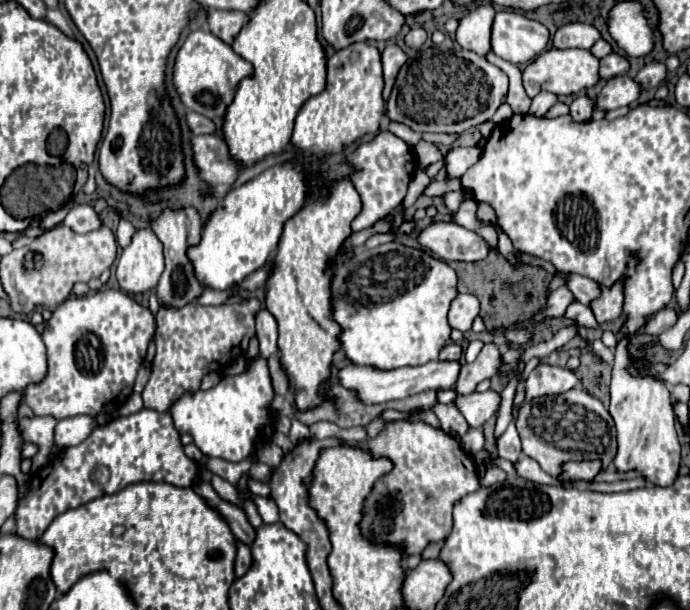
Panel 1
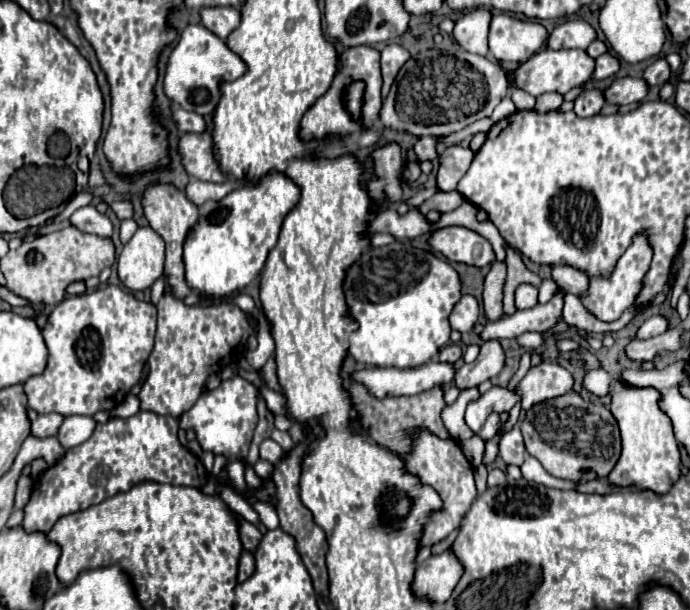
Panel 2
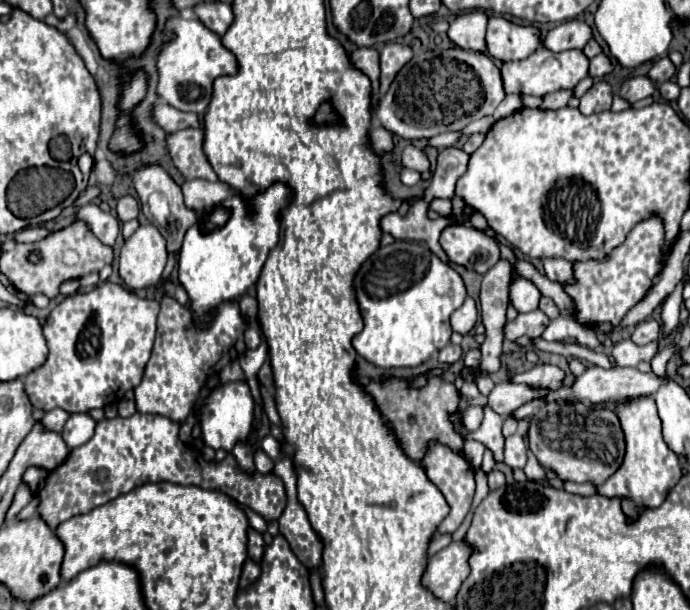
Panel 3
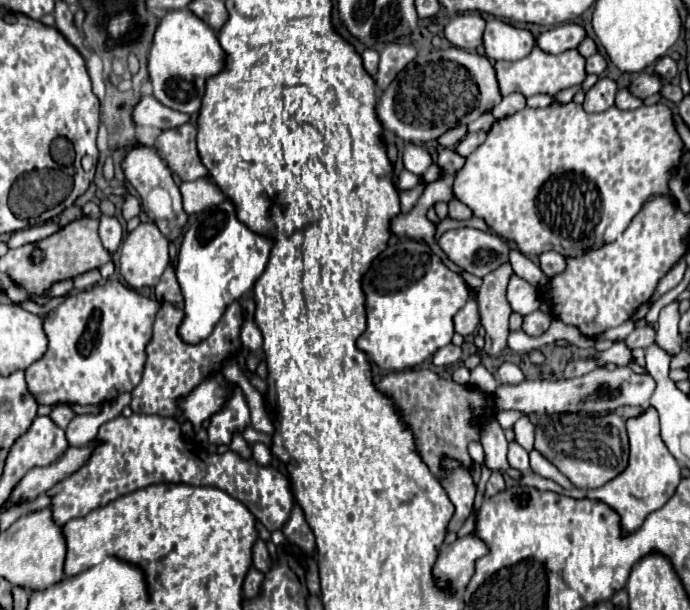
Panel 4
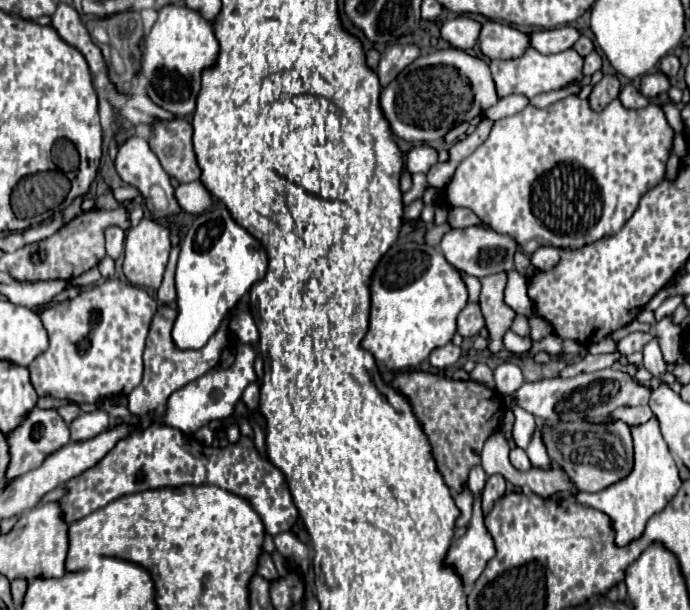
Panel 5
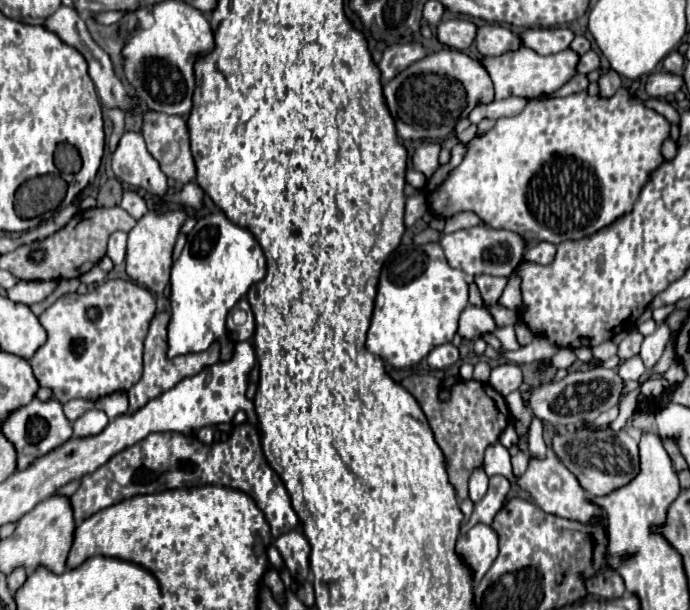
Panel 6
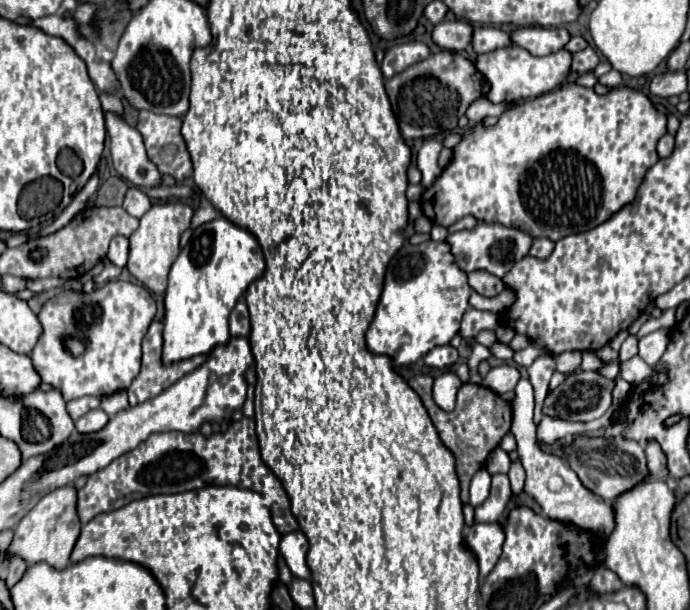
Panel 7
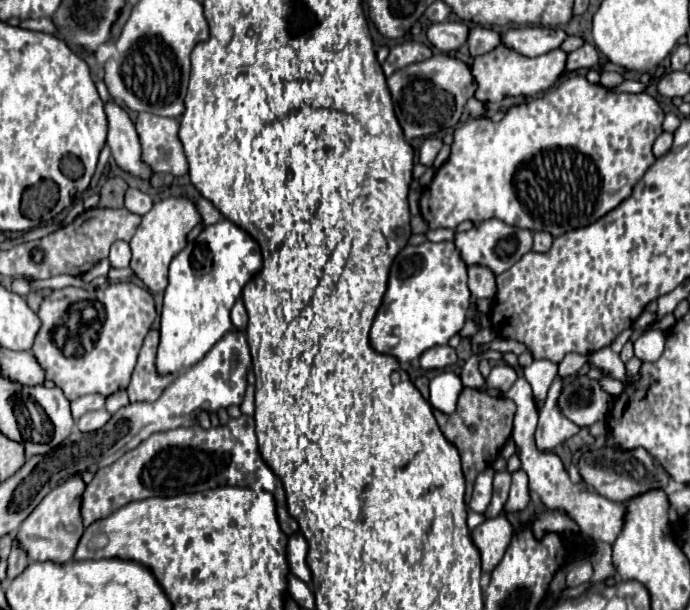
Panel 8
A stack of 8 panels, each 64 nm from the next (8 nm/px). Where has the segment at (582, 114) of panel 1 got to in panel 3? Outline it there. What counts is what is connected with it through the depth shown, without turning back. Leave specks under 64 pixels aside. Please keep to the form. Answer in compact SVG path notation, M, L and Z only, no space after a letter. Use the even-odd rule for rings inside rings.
M598 82L580 98L578 110L584 116L588 116L588 114L610 110L610 104L612 104L612 88L606 82Z

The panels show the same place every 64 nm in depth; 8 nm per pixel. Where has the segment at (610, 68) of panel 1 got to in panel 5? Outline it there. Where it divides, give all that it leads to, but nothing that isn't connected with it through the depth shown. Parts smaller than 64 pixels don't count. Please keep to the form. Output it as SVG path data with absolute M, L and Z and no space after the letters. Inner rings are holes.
M592 52L592 54L588 54L586 58L584 58L584 74L586 76L592 76L594 72L598 72L602 68L602 58L596 54L596 52Z

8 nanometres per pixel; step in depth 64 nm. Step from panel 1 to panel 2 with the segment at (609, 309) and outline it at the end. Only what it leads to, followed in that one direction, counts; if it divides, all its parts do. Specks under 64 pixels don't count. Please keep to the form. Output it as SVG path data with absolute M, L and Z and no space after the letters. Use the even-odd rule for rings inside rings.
M636 236L632 246L618 260L610 278L590 278L590 290L586 296L582 296L582 304L602 322L618 320L622 316L622 312L634 304L636 292L640 292L640 284L642 284L644 272L648 270L650 260L652 260L652 248L650 248L648 240L644 236Z

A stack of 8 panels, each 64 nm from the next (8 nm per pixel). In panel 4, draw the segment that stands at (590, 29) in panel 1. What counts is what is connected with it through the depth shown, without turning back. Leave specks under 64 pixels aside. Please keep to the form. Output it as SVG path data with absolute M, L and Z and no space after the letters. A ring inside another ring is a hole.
M568 22L568 24L554 26L554 28L546 30L544 34L540 34L540 36L536 38L536 44L538 44L538 48L542 48L544 52L560 54L560 52L564 52L564 50L578 48L584 38L586 38L584 26L574 24L574 22Z

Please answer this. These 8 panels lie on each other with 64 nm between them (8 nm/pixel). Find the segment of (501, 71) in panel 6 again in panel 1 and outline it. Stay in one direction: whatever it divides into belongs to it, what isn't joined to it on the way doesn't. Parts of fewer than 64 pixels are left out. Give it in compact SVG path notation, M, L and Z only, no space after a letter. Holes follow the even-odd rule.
M554 48L554 50L546 50L546 54L538 56L538 60L528 64L528 68L522 74L522 80L530 98L534 98L540 90L548 90L556 96L572 96L584 88L594 86L600 80L598 68L600 68L600 60L590 50L556 50Z

